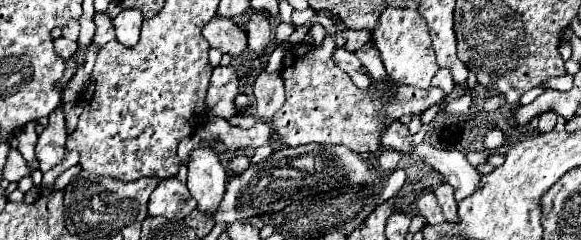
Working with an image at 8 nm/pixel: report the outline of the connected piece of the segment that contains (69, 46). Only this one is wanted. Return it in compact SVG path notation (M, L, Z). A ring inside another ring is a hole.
M60 37L60 39L56 39L56 41L54 41L54 49L56 49L56 53L58 53L64 61L68 61L68 59L76 53L78 43L76 43L76 41L70 41L70 39Z

